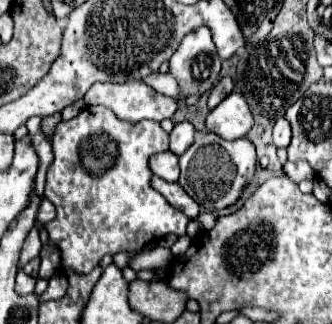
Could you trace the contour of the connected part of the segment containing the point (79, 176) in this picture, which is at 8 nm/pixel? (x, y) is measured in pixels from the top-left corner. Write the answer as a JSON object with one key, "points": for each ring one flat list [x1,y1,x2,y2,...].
{"points":[[85,107,75,119,61,121,53,137,53,163,47,169,45,197,55,205,57,217,45,225,49,233,49,245,55,245,61,253,61,267,81,275,91,273,91,269,105,257,127,249,143,249,147,243,155,243,169,233,177,237,185,235,189,219,171,207,161,193,151,187,151,169,147,165,149,157,159,151,169,149,169,135,155,121,121,121,111,109,105,107]]}

